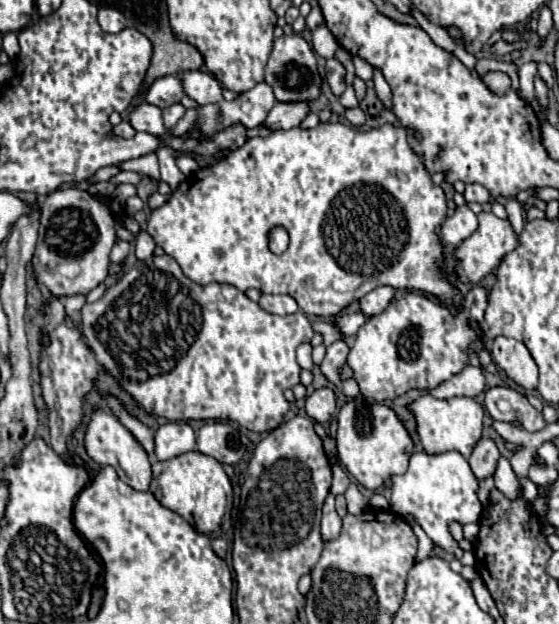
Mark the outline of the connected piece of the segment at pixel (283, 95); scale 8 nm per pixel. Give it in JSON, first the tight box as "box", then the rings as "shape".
{"box":[264,34,322,104],"shape":[[[300,34],[276,38],[264,68],[264,82],[272,86],[272,92],[278,102],[308,102],[310,104],[318,100],[322,94],[322,78],[318,74],[316,54],[312,46]]]}

